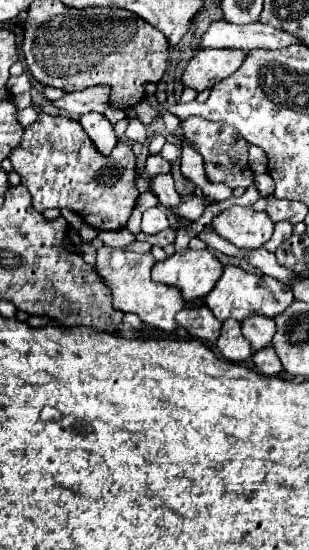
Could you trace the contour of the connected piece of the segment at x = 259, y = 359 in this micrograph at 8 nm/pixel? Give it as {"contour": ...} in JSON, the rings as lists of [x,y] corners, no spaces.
{"contour":[[[267,345],[265,349],[255,351],[253,363],[255,363],[255,367],[261,375],[277,375],[281,371],[281,361],[279,361],[279,357],[273,351],[271,345]]]}

